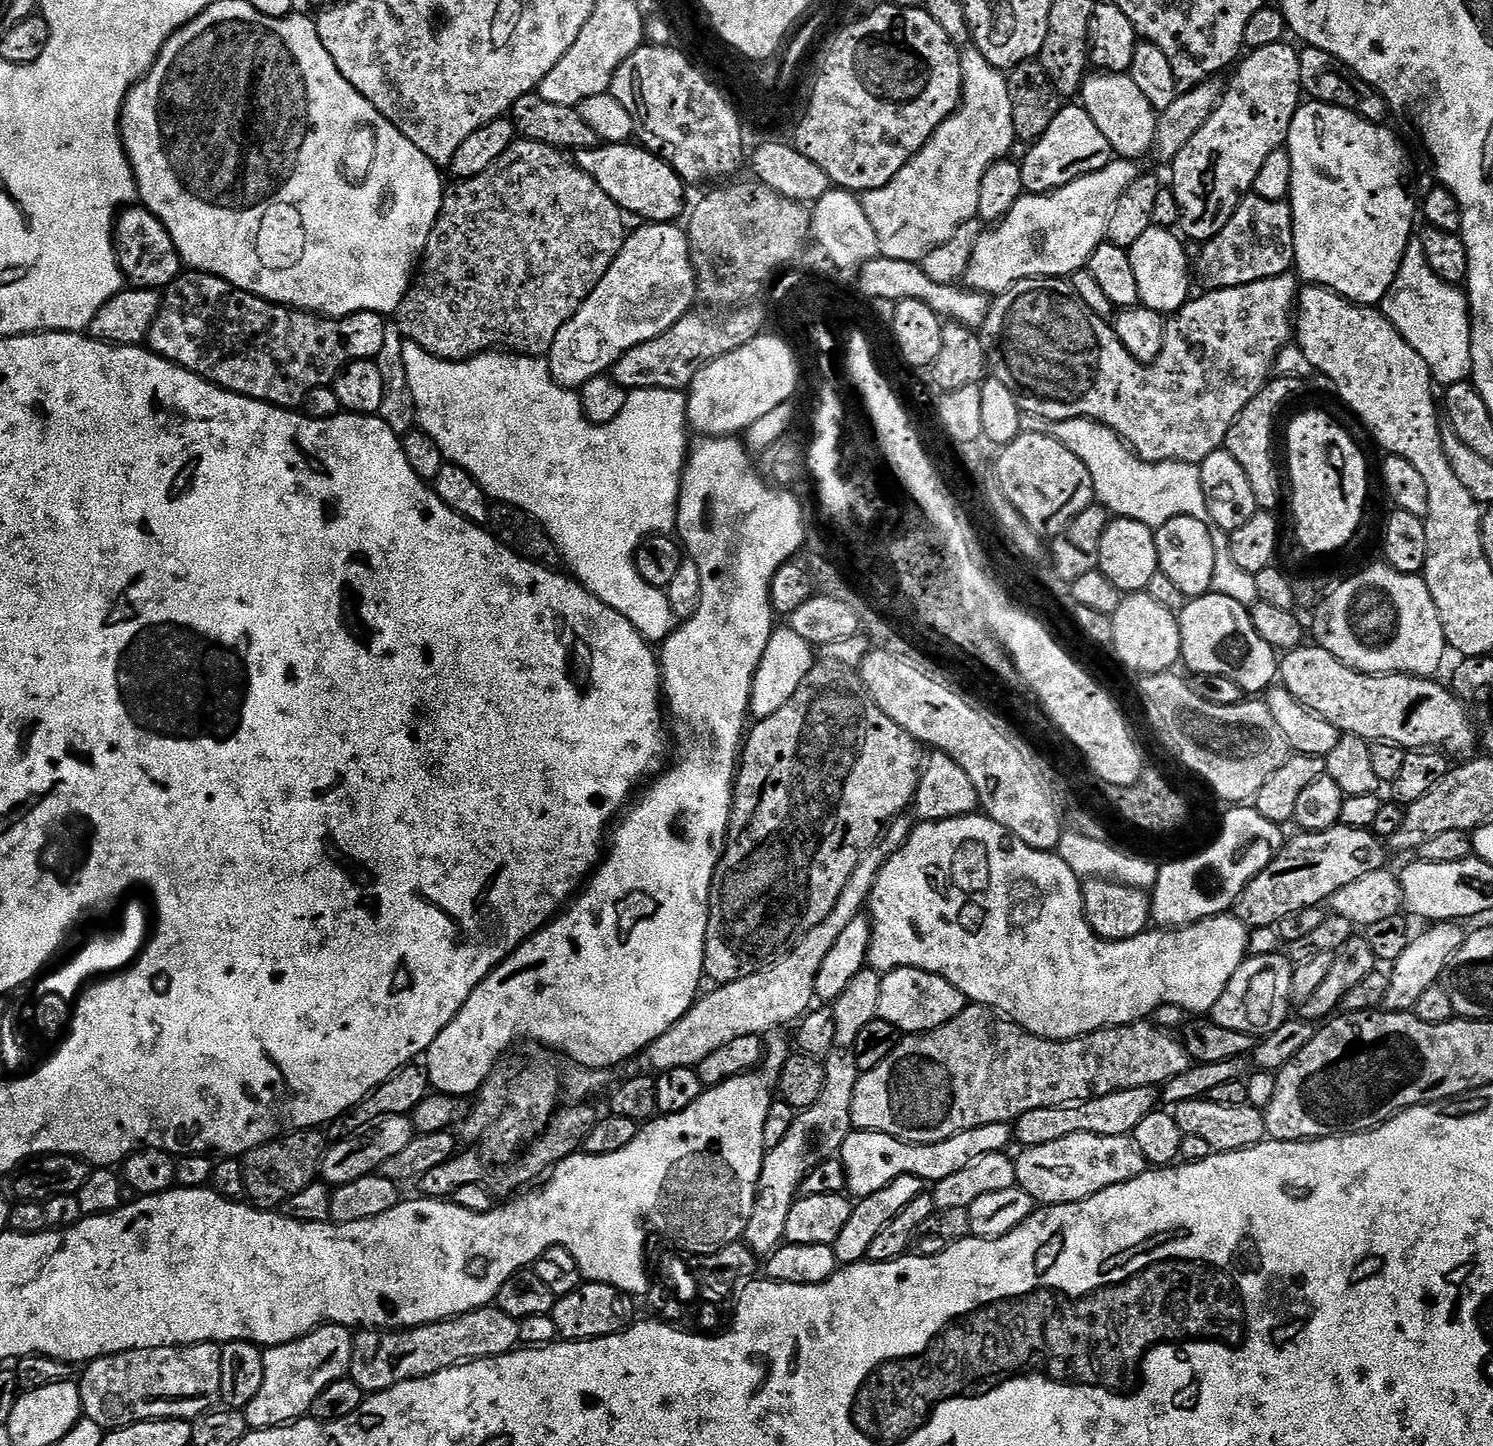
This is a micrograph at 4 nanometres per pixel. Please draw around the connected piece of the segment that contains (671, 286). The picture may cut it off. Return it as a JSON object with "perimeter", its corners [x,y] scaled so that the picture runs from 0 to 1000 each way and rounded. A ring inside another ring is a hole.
{"perimeter":[[[431,154],[428,156],[429,158],[427,160],[421,160],[420,161],[418,172],[411,178],[409,187],[398,198],[395,206],[390,209],[390,212],[374,228],[374,234],[371,234],[370,241],[366,244],[367,255],[377,268],[388,270],[390,266],[395,264],[395,261],[405,259],[409,255],[410,252],[413,252],[417,245],[430,237],[435,237],[441,234],[449,225],[464,215],[465,211],[468,207],[468,194],[466,187],[463,186],[463,176],[461,172],[461,161],[457,157],[452,154],[438,155]]]}

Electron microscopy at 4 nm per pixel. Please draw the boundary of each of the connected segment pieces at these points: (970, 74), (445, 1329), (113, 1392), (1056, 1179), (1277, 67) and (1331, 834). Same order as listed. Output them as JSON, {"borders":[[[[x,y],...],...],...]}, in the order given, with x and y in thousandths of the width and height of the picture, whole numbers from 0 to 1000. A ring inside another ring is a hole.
{"borders":[[[[653,32],[649,33],[644,38],[643,45],[646,52],[646,65],[643,68],[643,74],[640,75],[628,90],[618,101],[618,104],[612,108],[593,129],[588,131],[578,133],[577,138],[580,151],[583,151],[583,156],[585,156],[585,162],[588,162],[589,176],[593,178],[601,178],[601,181],[612,181],[616,183],[631,167],[636,167],[644,155],[654,151],[655,131],[658,129],[658,120],[663,114],[672,111],[676,107],[678,100],[681,99],[679,90],[679,79],[676,76],[676,62],[675,53],[670,48],[663,46],[660,40]]],[[[328,903],[319,905],[303,913],[294,913],[290,916],[283,916],[279,918],[267,920],[241,920],[236,925],[236,945],[234,953],[244,964],[258,963],[273,954],[279,954],[305,943],[312,943],[314,941],[325,941],[329,938],[336,938],[344,934],[348,929],[348,914],[342,911],[336,905]]],[[[125,929],[123,931],[102,931],[90,932],[86,935],[80,935],[76,938],[69,938],[61,941],[56,947],[56,952],[52,954],[54,959],[54,973],[60,983],[66,983],[70,989],[86,988],[96,982],[125,982],[134,979],[140,974],[147,971],[149,961],[148,930]]],[[[717,784],[709,790],[701,790],[701,793],[686,794],[684,797],[680,800],[681,820],[697,834],[727,830],[768,810],[766,799],[755,786]]],[[[863,29],[838,34],[827,45],[825,50],[825,56],[824,55],[822,56],[817,73],[812,77],[808,87],[805,87],[805,90],[802,90],[802,93],[800,93],[800,95],[797,95],[797,98],[792,101],[788,110],[784,111],[784,129],[786,137],[789,137],[790,157],[793,158],[792,163],[795,165],[806,167],[815,163],[818,156],[824,154],[831,139],[839,133],[839,127],[840,123],[843,123],[843,118],[845,118],[845,112],[851,109],[853,103],[861,99],[867,79],[872,72],[872,62],[869,51],[870,42],[870,35],[867,33],[865,34]]],[[[896,569],[891,574],[871,575],[866,581],[865,579],[851,596],[851,599],[848,599],[848,602],[843,603],[835,613],[835,615],[832,615],[828,622],[827,632],[837,643],[851,642],[862,633],[868,633],[875,628],[885,627],[887,624],[891,623],[892,619],[899,615],[899,613],[904,613],[904,610],[910,610],[910,607],[915,607],[915,604],[928,602],[929,598],[927,597],[930,592],[931,593],[931,589],[928,582],[915,573],[905,573]]]]}

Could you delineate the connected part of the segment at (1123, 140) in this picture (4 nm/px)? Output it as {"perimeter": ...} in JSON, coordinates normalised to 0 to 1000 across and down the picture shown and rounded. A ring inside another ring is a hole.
{"perimeter":[[[734,50],[726,53],[723,61],[723,71],[733,82],[733,87],[741,93],[745,106],[754,111],[763,111],[772,104],[774,99],[775,78],[772,77],[770,69],[762,62],[758,53],[752,50]]]}

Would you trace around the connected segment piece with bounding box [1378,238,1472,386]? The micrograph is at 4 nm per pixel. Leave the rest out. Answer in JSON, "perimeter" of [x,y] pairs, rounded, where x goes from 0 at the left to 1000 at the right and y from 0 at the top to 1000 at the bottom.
{"perimeter":[[[946,165],[943,168],[939,184],[923,213],[934,225],[936,231],[939,231],[939,234],[942,234],[942,237],[944,237],[944,239],[947,239],[947,242],[952,245],[952,250],[955,250],[962,266],[969,267],[985,263],[986,216],[983,212],[983,205],[976,197],[966,195],[966,192],[963,192],[960,187],[958,187],[950,165]]]}

